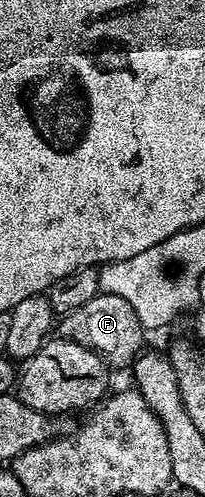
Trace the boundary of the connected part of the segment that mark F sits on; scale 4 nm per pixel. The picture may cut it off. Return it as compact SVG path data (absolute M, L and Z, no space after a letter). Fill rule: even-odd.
M98 292L87 304L75 308L64 315L56 323L56 333L75 344L83 344L100 354L114 371L132 367L138 354L146 345L147 331L139 324L139 316L135 316L135 308L123 300L123 296L111 296ZM142 345L142 346L141 346ZM117 369L117 370L116 370Z

